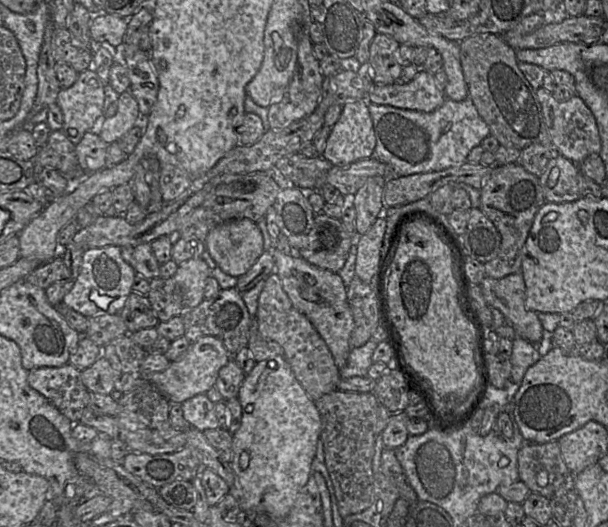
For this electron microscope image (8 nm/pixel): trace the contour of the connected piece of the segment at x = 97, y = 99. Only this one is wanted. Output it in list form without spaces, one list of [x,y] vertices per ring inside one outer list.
[[[86,69],[72,86],[59,91],[56,103],[63,114],[61,130],[75,145],[104,114],[104,87],[98,74]]]

